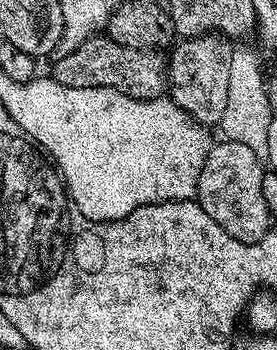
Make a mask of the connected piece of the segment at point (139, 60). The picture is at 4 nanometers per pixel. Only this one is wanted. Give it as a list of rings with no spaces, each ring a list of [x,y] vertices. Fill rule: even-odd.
[[[82,44],[73,50],[73,54],[60,56],[54,61],[53,77],[69,87],[111,87],[135,99],[153,100],[162,97],[169,88],[169,64],[159,56],[162,55],[158,51],[145,52],[142,48],[126,48],[123,52],[89,52],[89,48]]]

